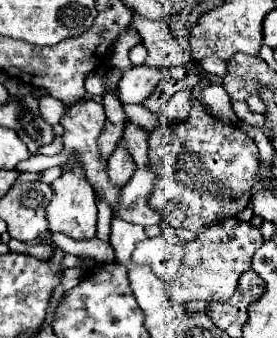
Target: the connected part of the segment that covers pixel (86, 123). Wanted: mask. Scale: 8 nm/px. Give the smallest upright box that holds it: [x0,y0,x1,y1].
[17,100,121,210]

